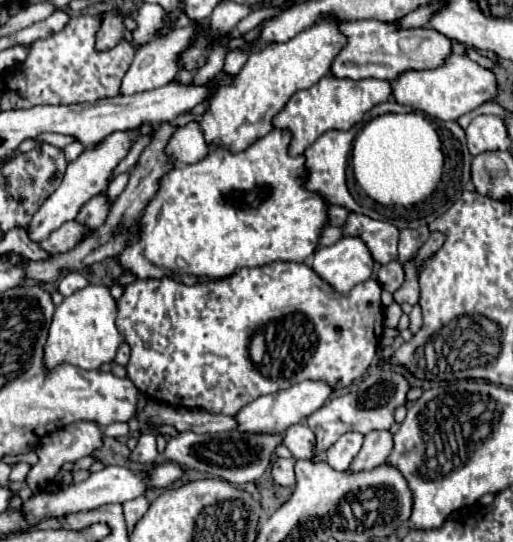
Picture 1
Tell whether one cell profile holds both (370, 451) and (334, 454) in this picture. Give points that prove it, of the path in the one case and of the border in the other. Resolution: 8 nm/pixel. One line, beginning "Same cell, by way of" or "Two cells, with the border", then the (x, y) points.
Two cells, with the border (347, 471), (347, 468), (349, 468), (349, 466), (351, 465), (353, 458), (357, 457), (359, 450), (361, 450), (361, 446), (363, 446), (364, 435)

